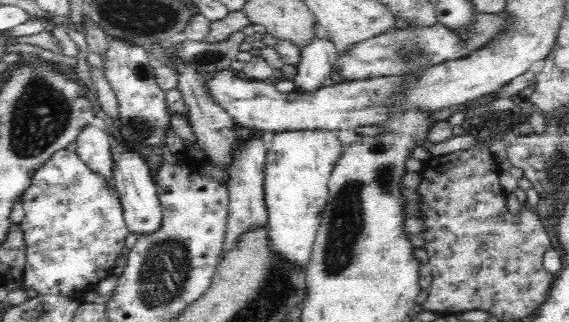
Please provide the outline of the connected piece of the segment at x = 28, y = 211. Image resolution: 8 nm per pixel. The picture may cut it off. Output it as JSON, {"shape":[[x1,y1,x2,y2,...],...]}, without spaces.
{"shape":[[61,148,54,152,54,154,48,158,48,161,41,168,36,170,30,186,24,190,19,201,22,202,22,206,25,210,24,219,19,224,24,231,26,255,25,269,23,270,22,276,23,281,21,284,24,292,28,292,28,290,36,290,37,294,40,295,50,294,54,296,81,299,86,292,96,289,96,286,103,278,113,274,115,258,118,257,118,254,120,254,120,251,125,246,125,240,130,231,124,220,123,206,121,205,121,200,115,189,115,185,113,185,113,180,111,180,111,178,103,178,101,174,95,172,95,170,91,170,90,166,86,165,85,162,81,160,80,156,78,156,77,151,70,152,70,150,66,150,66,148]]}

